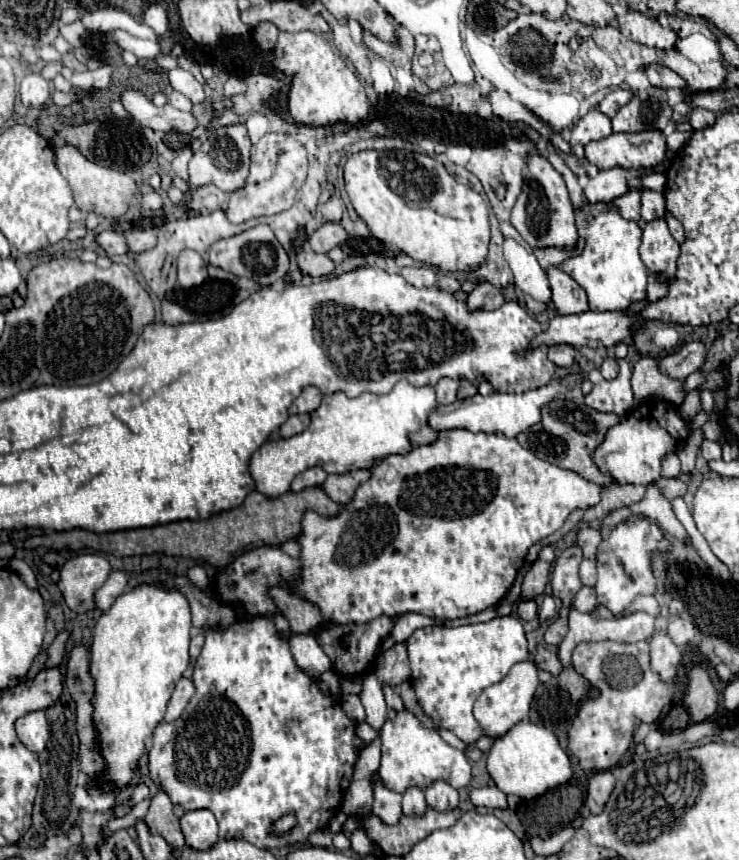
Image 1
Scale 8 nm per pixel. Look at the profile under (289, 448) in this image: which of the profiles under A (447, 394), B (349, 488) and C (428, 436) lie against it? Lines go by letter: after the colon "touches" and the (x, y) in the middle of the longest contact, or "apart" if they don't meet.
A: touches (435, 395)
B: touches (349, 470)
C: touches (414, 432)

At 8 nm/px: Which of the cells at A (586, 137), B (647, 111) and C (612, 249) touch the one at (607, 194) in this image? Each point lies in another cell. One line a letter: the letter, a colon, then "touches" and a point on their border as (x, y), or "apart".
A: apart
B: apart
C: touches (597, 202)

